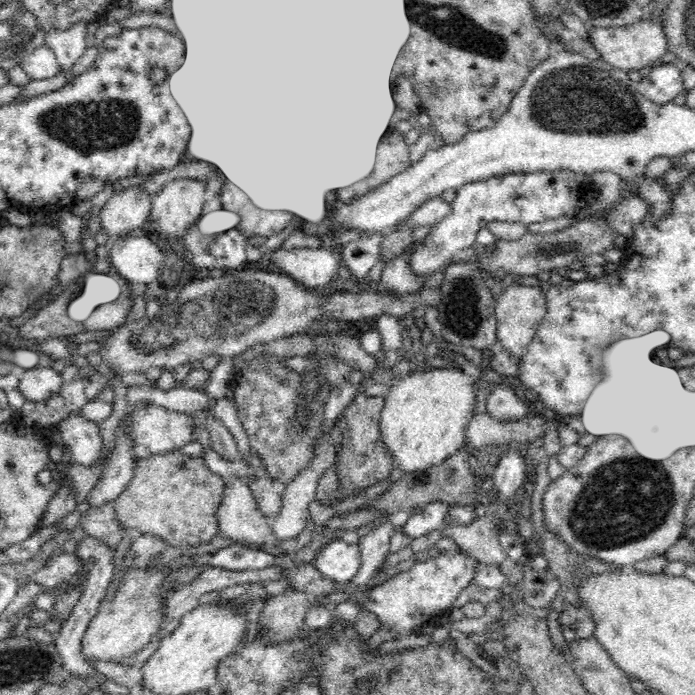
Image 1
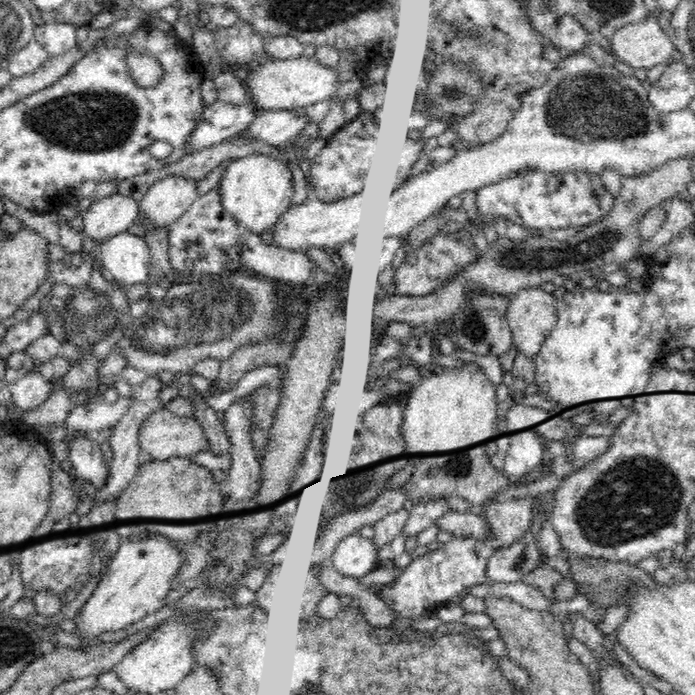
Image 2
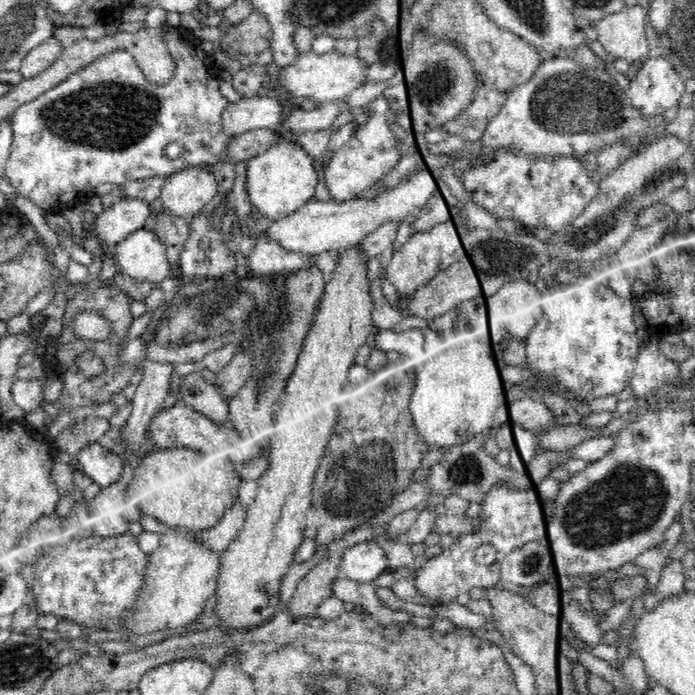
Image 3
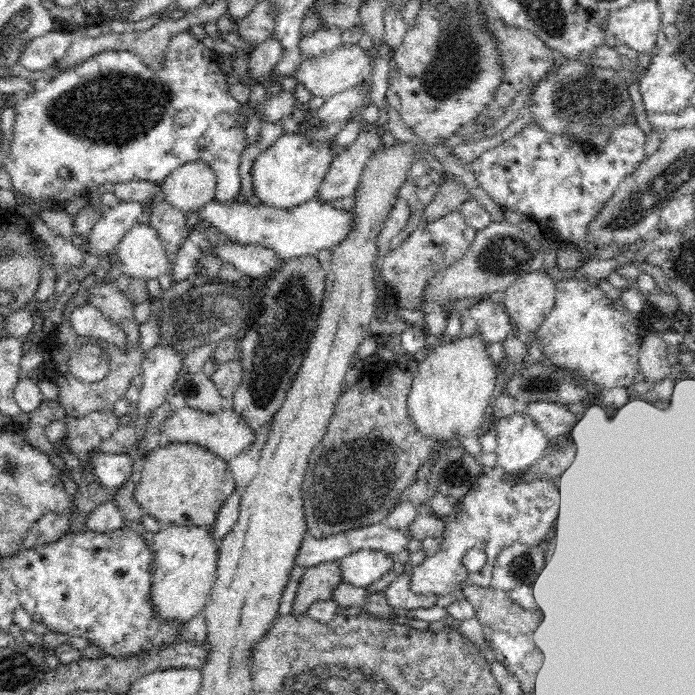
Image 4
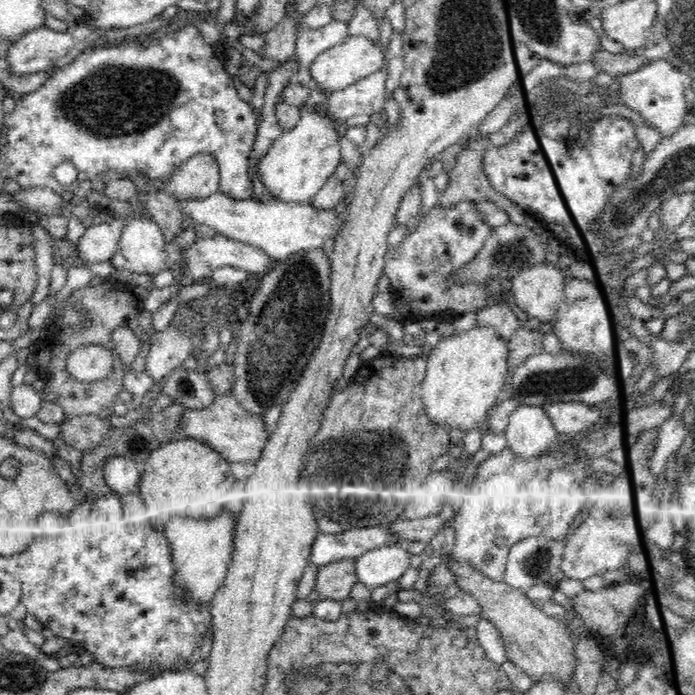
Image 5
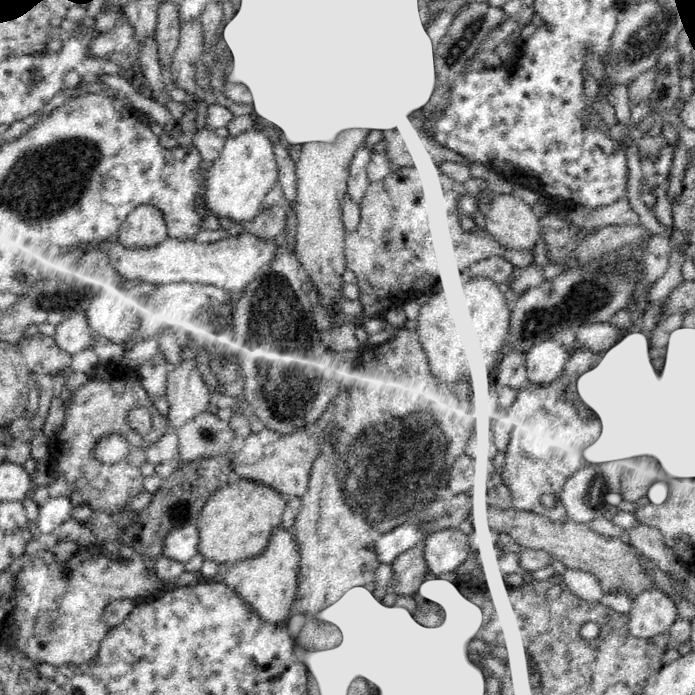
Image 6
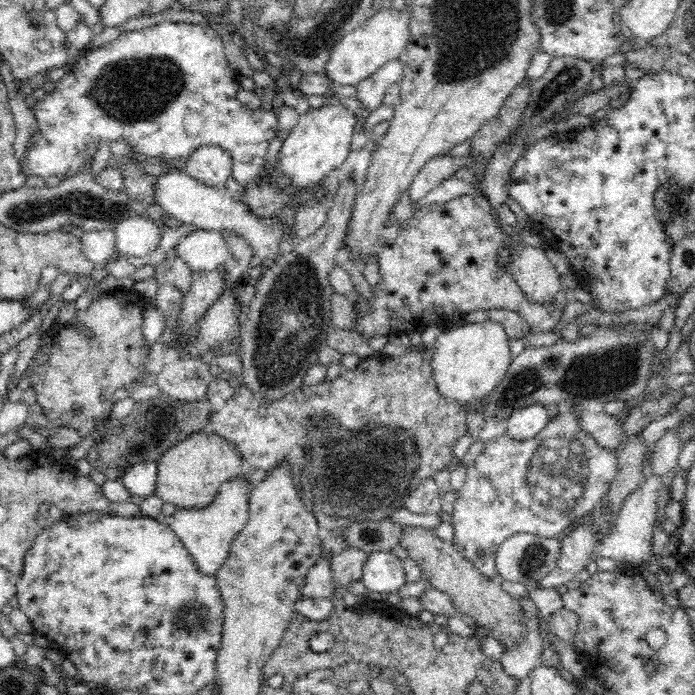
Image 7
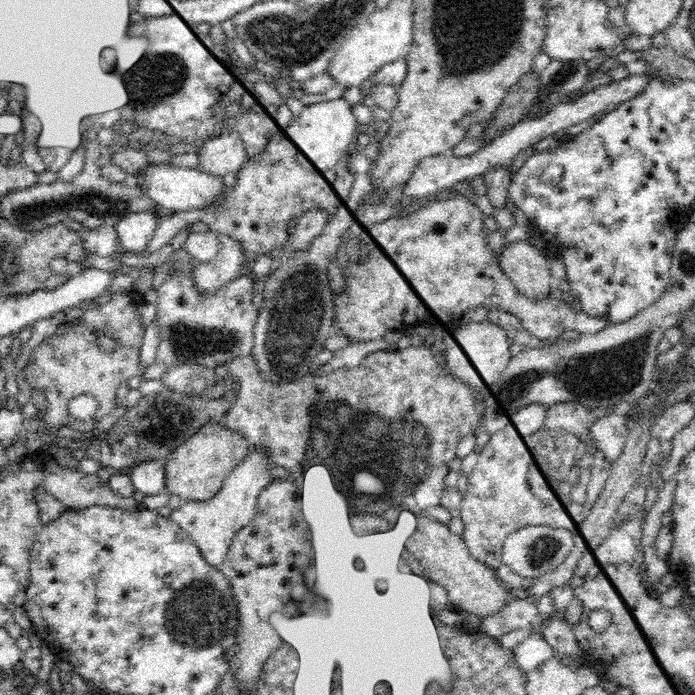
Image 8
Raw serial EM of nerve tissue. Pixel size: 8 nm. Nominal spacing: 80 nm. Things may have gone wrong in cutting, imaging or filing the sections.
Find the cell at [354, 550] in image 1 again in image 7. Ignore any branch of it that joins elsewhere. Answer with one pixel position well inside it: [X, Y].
[385, 573]

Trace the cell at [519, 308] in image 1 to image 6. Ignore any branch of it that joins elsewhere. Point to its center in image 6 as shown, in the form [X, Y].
[510, 220]

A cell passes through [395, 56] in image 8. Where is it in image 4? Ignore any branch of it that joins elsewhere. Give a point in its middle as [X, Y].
[326, 76]

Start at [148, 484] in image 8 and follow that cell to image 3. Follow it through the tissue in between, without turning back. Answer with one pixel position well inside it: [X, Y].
[104, 468]

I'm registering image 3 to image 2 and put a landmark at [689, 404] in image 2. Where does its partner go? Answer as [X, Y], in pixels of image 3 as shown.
[680, 409]

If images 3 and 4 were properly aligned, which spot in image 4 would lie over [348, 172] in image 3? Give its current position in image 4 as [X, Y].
[346, 172]

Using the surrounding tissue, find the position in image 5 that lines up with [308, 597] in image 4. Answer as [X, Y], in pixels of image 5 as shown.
[315, 596]

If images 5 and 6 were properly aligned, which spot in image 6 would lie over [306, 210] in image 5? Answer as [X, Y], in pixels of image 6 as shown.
[257, 232]

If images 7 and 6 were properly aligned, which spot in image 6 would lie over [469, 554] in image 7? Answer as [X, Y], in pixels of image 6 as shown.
[538, 504]

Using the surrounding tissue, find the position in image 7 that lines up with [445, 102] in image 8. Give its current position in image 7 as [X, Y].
[451, 98]

